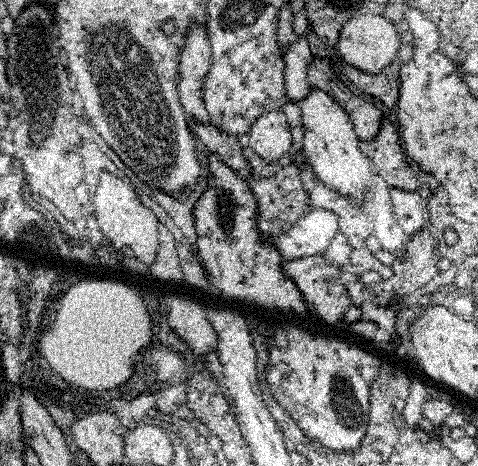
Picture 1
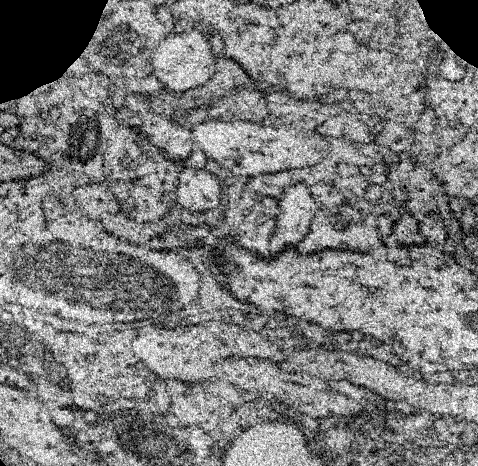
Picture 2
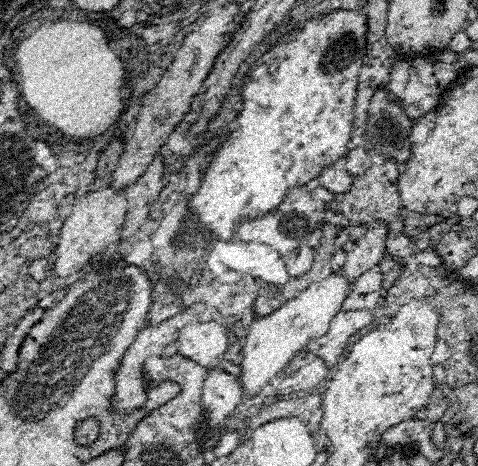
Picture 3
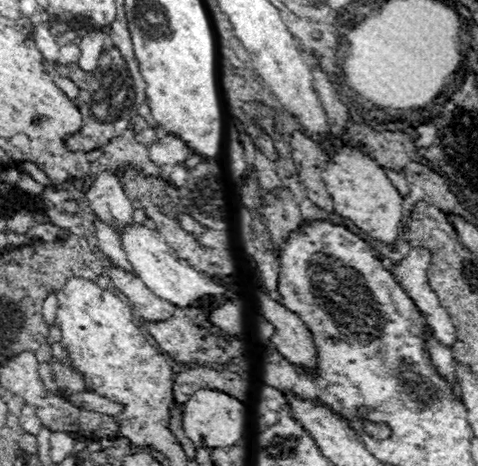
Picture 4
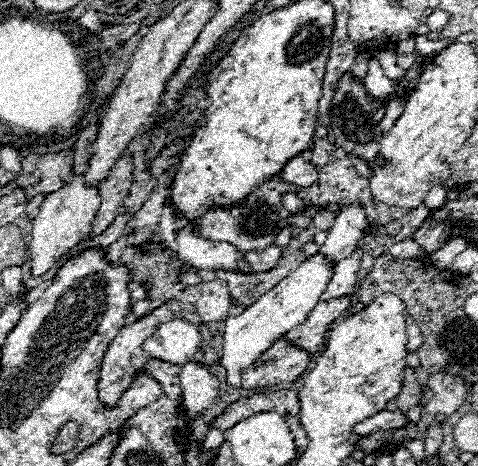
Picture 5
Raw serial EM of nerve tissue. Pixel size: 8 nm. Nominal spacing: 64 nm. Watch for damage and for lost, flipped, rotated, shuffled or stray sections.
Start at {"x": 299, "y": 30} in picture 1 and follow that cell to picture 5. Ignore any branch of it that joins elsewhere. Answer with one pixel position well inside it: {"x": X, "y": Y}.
{"x": 214, "y": 438}

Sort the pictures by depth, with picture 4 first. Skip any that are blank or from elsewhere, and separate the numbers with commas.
4, 5, 3, 2, 1

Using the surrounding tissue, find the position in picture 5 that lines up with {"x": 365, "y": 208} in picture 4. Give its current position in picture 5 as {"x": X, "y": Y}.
{"x": 64, "y": 226}

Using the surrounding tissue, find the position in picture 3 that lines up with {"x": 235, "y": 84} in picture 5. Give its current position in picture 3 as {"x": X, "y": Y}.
{"x": 272, "y": 87}

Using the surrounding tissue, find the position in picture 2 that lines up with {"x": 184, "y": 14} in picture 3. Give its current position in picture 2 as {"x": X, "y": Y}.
{"x": 395, "y": 453}

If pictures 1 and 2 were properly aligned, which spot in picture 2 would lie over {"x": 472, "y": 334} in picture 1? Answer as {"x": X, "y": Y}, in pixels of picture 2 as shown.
{"x": 475, "y": 143}

